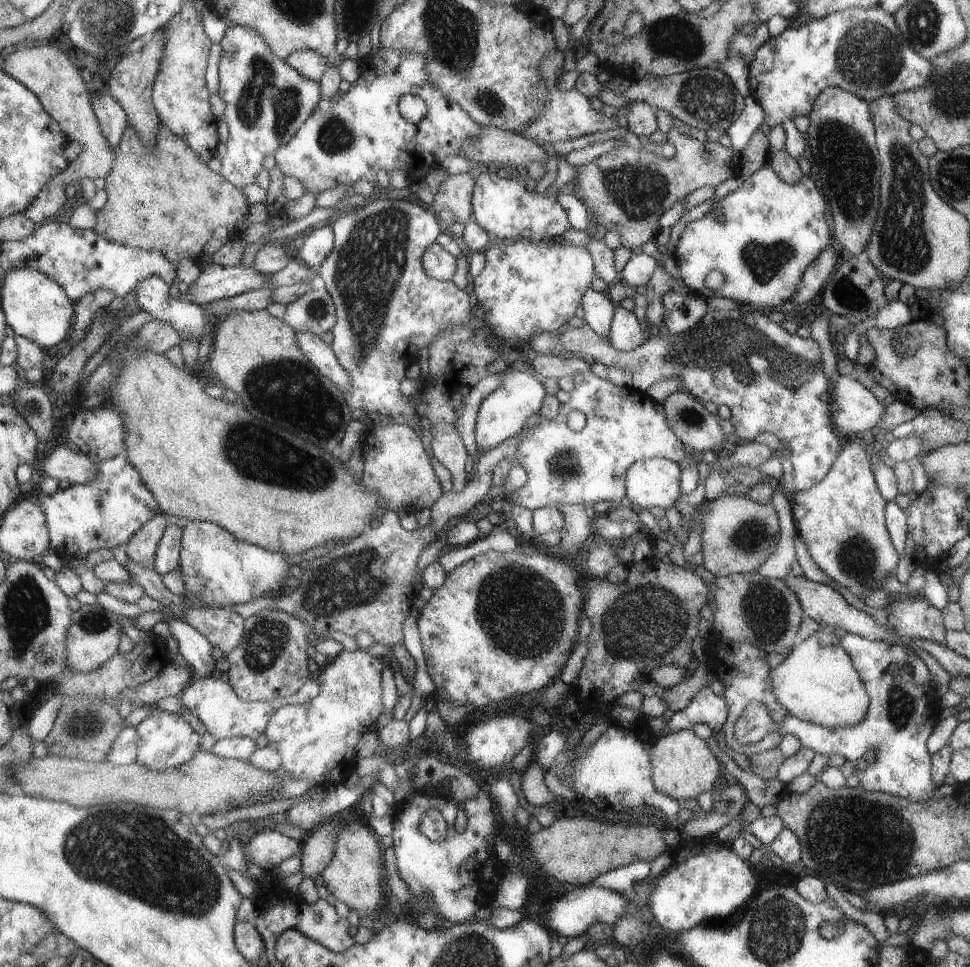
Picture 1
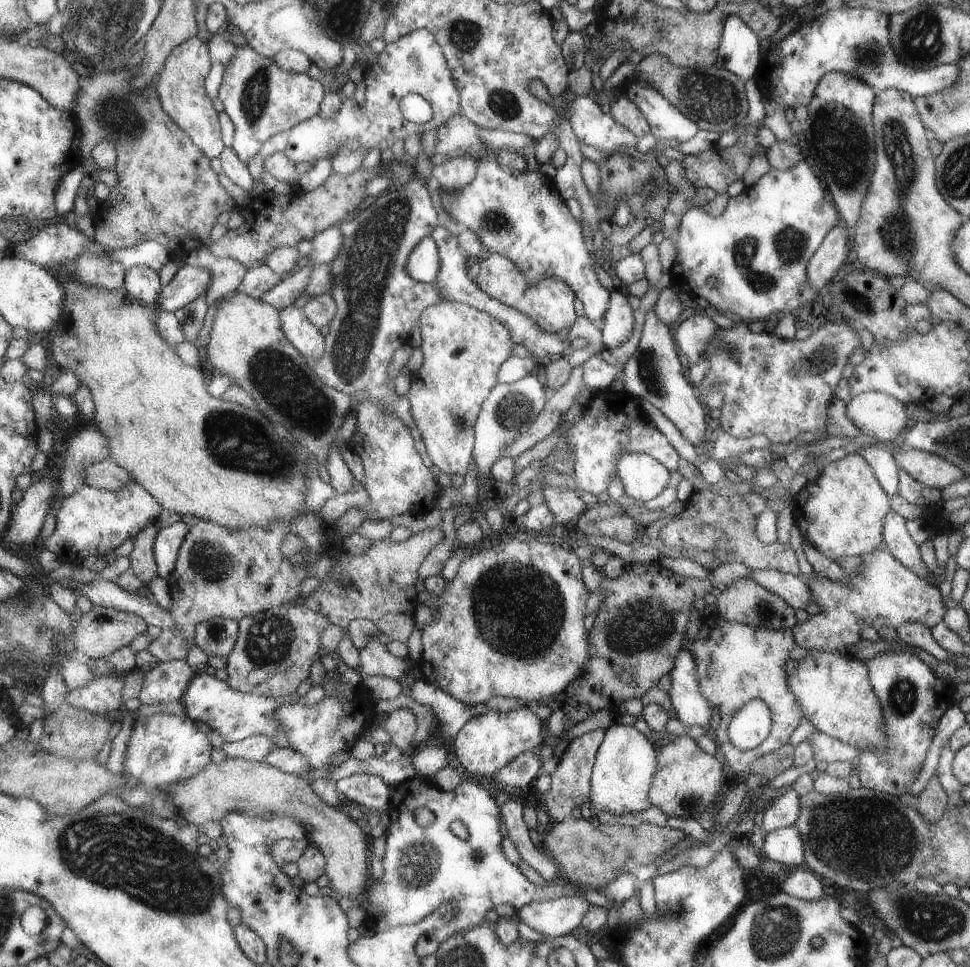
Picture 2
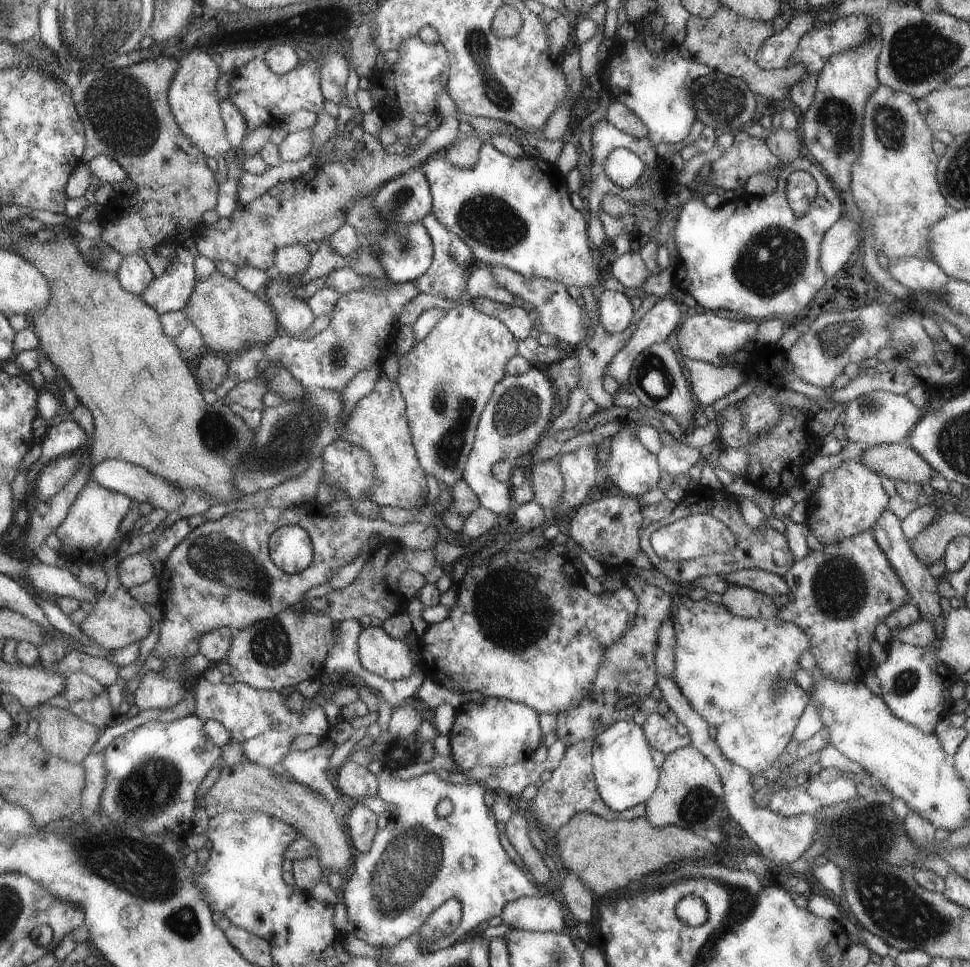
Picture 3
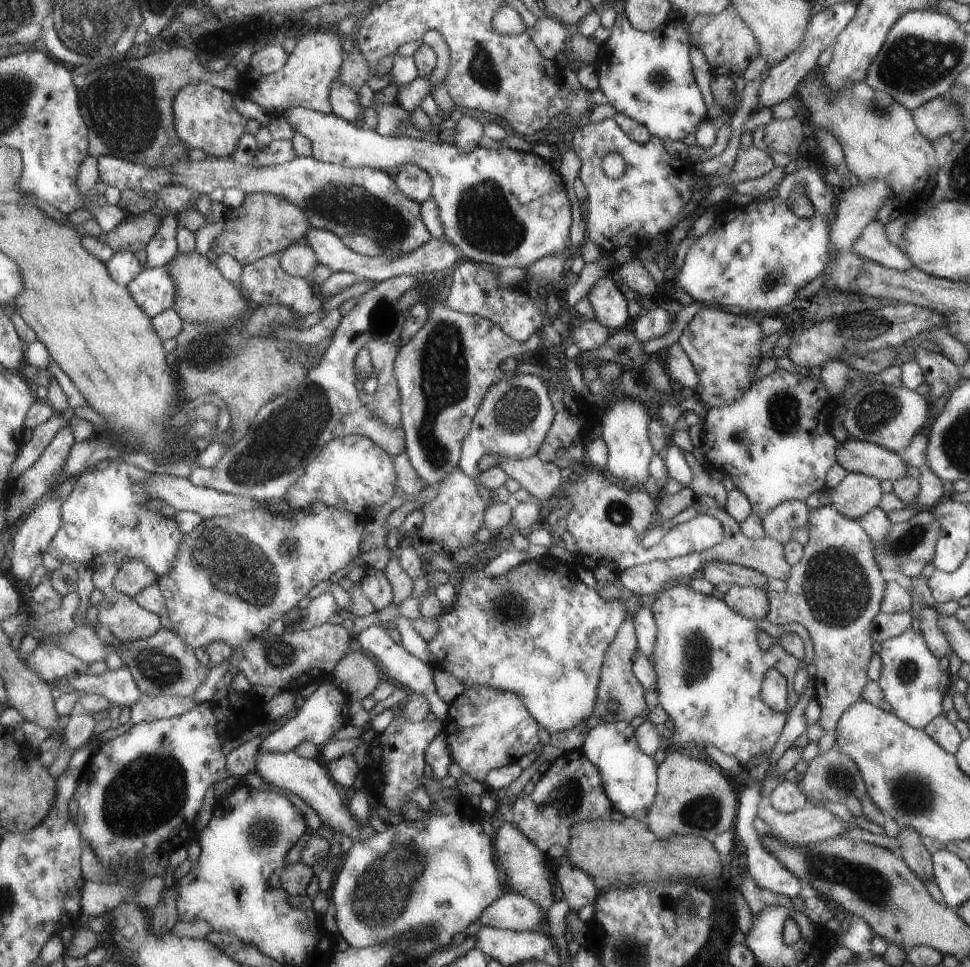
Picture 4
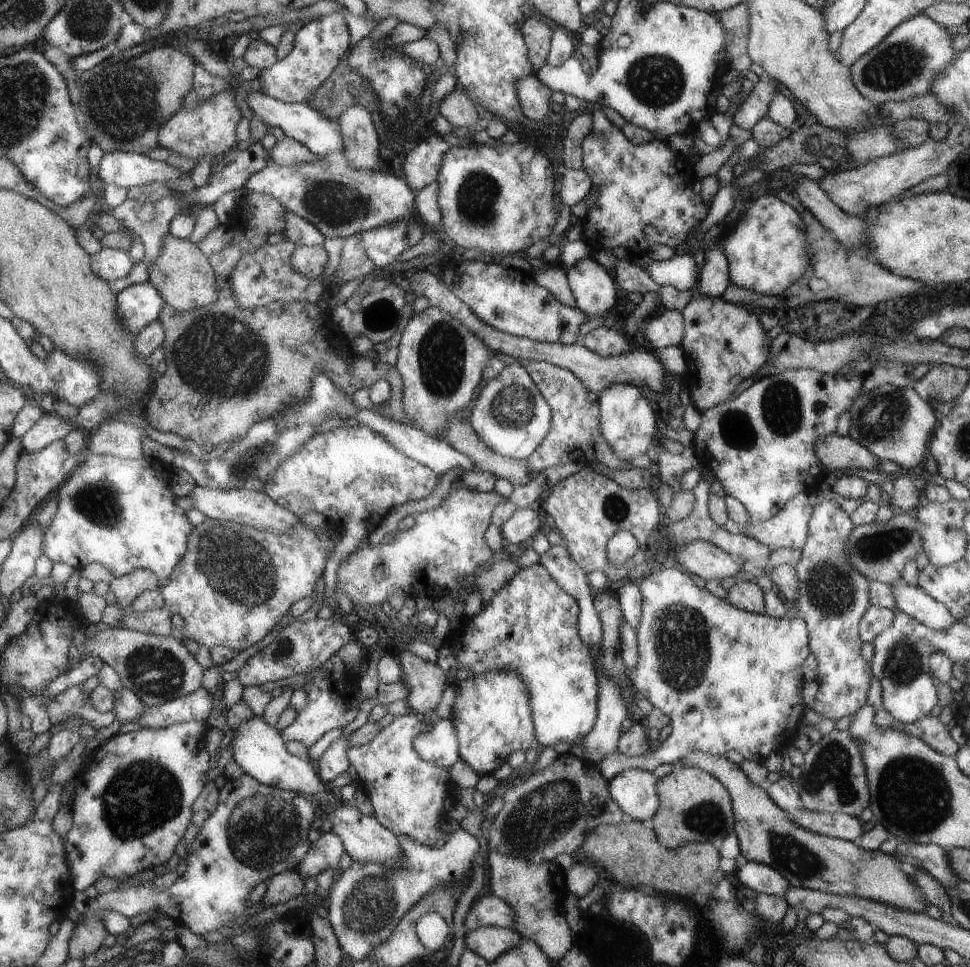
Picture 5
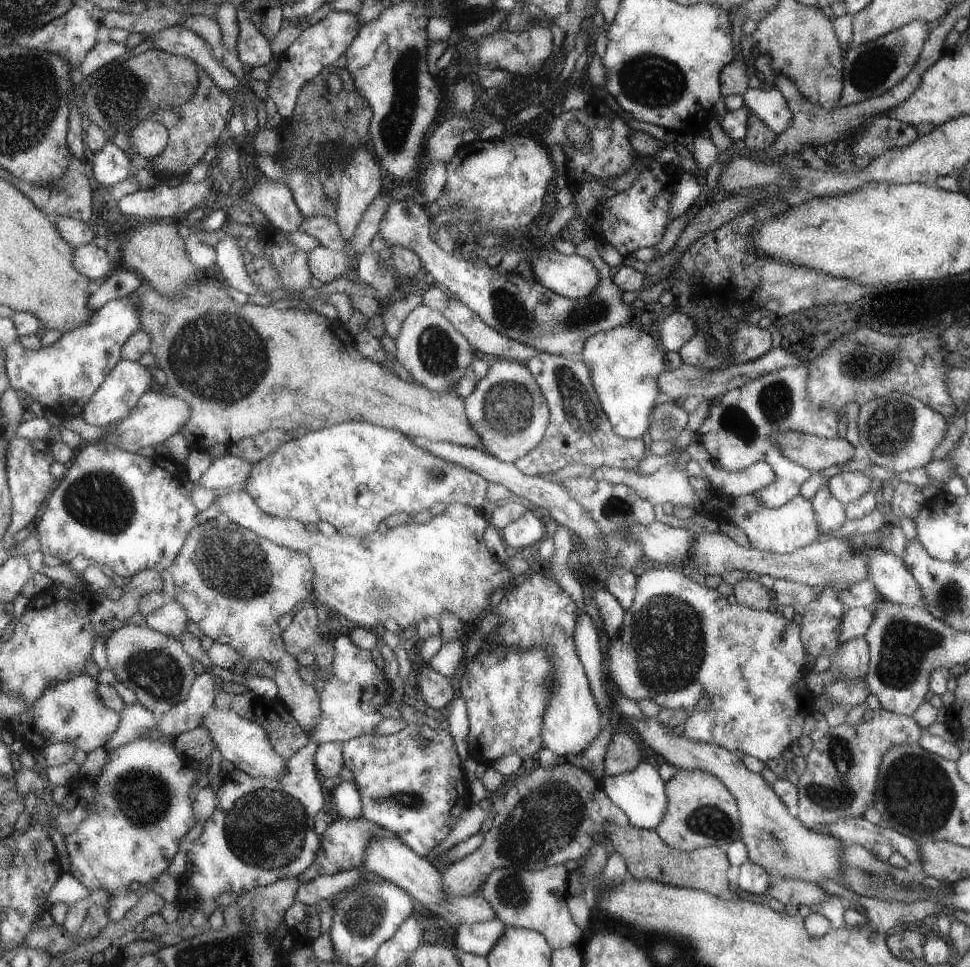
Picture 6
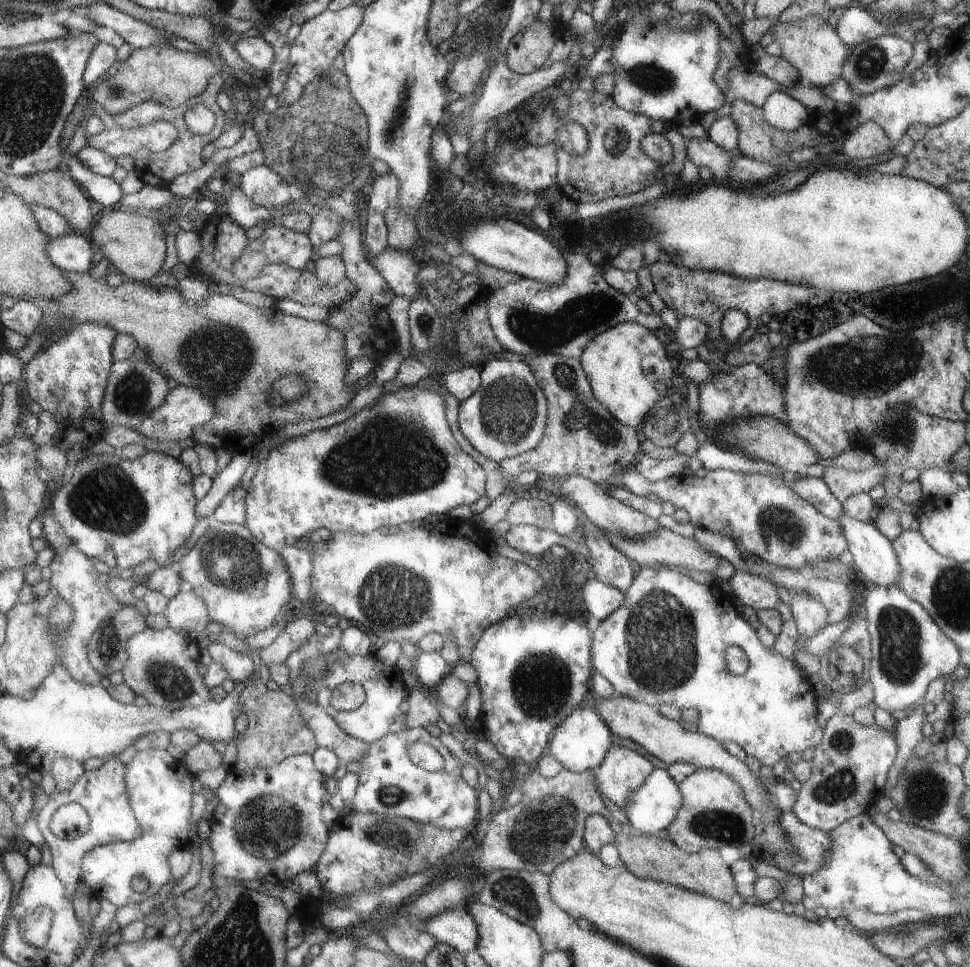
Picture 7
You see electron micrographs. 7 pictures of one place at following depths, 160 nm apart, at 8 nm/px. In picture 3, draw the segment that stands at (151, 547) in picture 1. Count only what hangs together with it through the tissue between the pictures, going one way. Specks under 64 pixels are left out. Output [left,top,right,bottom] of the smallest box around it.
[118,553,156,589]

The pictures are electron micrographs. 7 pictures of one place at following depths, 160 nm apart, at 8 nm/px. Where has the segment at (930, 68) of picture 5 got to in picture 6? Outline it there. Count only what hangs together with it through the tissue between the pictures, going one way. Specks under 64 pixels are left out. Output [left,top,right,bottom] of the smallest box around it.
[834,20,929,106]

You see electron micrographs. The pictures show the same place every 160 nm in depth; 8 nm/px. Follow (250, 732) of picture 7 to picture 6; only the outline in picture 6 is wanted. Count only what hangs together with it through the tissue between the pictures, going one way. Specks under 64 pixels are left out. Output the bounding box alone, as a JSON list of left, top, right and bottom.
[253,696,309,761]

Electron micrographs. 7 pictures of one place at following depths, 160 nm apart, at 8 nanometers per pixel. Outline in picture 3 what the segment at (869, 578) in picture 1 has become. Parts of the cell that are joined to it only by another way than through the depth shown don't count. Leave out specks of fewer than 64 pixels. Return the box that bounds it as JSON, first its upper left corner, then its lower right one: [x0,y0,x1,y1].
[807,460,888,545]

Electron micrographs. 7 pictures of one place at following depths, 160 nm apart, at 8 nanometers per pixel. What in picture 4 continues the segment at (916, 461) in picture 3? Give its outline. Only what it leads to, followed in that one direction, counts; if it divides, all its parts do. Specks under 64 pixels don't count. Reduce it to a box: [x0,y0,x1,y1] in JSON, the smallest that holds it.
[834,439,907,481]

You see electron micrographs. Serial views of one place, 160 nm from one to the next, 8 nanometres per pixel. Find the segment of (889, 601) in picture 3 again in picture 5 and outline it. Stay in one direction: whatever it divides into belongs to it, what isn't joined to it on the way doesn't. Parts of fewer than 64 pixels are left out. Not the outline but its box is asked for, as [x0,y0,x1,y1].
[764,497,872,720]

